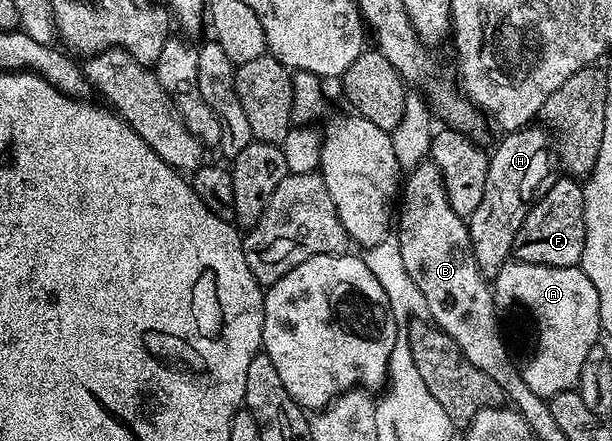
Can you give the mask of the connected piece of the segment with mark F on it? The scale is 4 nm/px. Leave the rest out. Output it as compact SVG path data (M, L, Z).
M561 177L537 197L526 220L522 220L522 228L518 228L518 236L512 245L515 261L543 266L575 266L579 263L584 247L584 188L575 177Z

